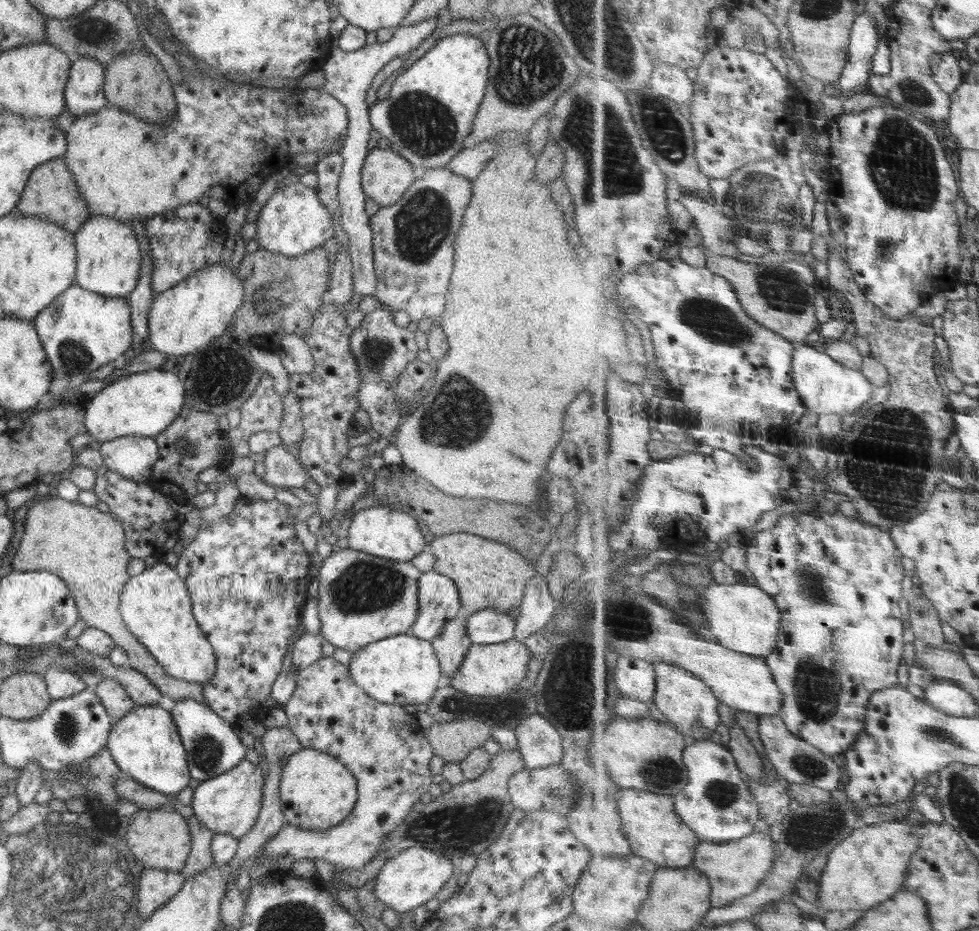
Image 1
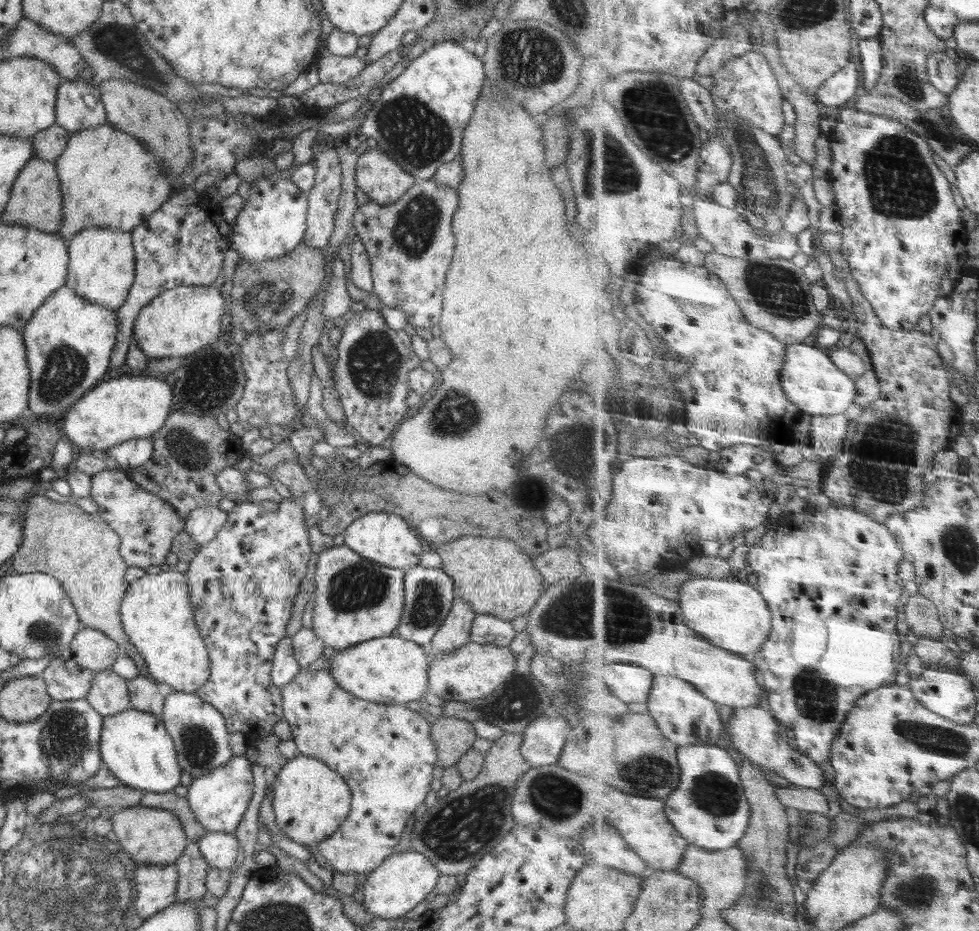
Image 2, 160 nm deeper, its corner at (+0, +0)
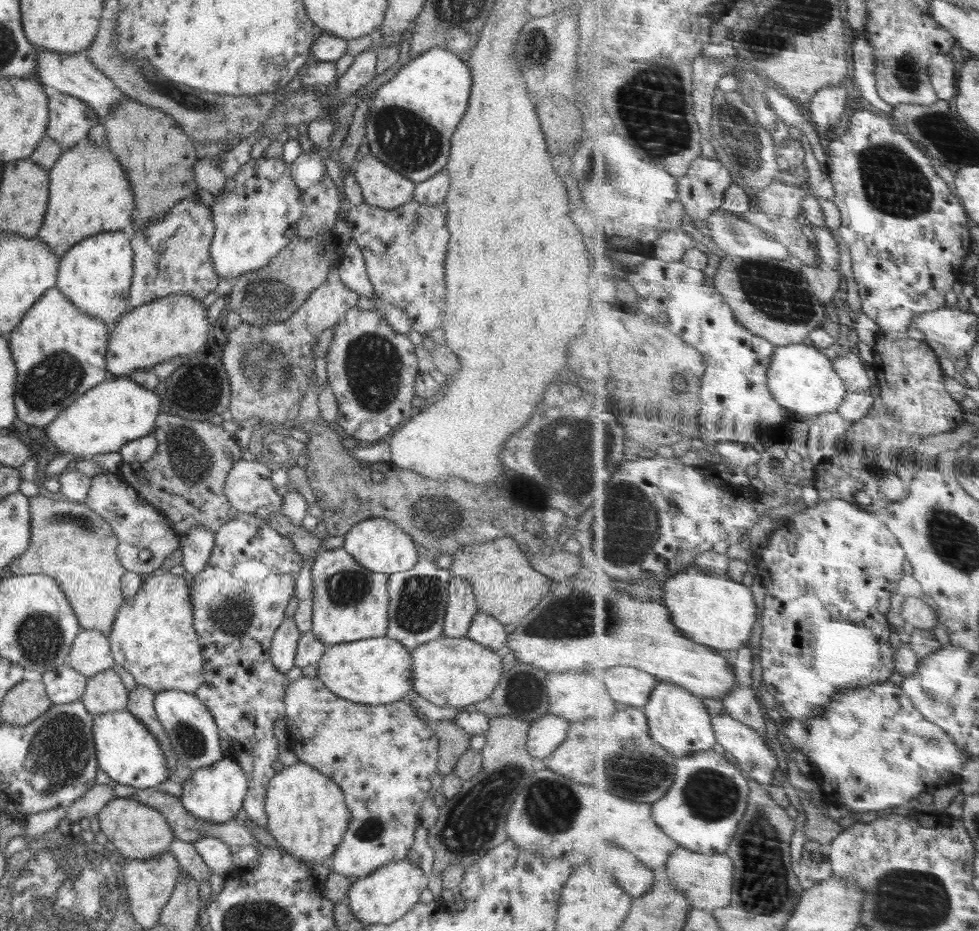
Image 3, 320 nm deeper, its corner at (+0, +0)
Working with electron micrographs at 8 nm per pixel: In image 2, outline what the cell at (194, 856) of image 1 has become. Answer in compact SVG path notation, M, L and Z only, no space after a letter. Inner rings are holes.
M198 840L187 843L175 865L179 876L175 902L202 902L208 889L205 885L209 864L200 852Z

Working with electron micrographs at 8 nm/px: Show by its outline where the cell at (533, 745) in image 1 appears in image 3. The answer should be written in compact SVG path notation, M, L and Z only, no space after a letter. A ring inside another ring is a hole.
M550 713L533 721L527 732L528 754L540 761L550 756L564 742L570 723L569 719Z

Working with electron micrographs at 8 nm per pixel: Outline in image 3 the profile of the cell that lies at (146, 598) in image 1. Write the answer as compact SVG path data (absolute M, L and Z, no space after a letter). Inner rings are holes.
M165 574L151 575L139 591L125 599L116 614L111 633L110 646L114 662L124 667L135 678L137 684L154 691L179 690L195 694L204 684L203 658L196 631L193 627L194 613L189 591L182 576Z

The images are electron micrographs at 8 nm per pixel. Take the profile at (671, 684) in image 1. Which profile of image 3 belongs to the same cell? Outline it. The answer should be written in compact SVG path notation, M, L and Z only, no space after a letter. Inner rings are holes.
M660 682L654 689L651 701L644 709L647 711L656 742L678 759L694 755L696 752L710 751L716 746L714 717L708 712L704 697L694 694L685 686L674 682Z

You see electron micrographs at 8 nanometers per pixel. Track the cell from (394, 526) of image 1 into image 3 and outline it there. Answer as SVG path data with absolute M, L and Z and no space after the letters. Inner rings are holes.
M388 519L362 520L352 526L344 538L344 550L351 554L356 562L372 572L396 574L410 570L419 561L416 544L414 544L412 538Z

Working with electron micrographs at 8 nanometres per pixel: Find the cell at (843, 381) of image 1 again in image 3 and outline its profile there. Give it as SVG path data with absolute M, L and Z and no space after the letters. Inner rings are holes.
M803 343L778 348L768 380L774 398L806 420L811 420L818 414L839 412L850 393L843 375L836 370L835 361L828 358L819 347Z

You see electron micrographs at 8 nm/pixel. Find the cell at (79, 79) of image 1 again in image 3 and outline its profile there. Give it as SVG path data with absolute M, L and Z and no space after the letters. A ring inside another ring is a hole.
M56 92L48 97L48 134L62 150L85 142L88 130L103 119L80 98Z

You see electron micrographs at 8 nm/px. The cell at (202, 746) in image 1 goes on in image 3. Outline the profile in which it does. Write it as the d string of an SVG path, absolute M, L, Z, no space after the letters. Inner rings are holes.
M179 690L157 691L153 705L178 767L186 766L195 771L210 766L224 757L215 718L195 694Z

